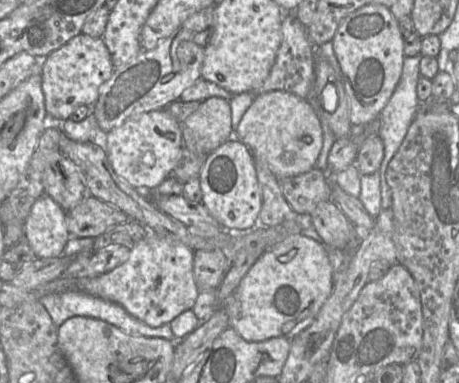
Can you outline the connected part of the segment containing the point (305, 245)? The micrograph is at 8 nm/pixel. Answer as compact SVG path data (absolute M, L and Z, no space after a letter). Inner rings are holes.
M293 234L266 250L250 267L235 291L226 299L229 328L233 328L248 342L265 341L273 337L292 340L316 318L320 309L332 294L333 270L326 247L321 240L301 234Z

